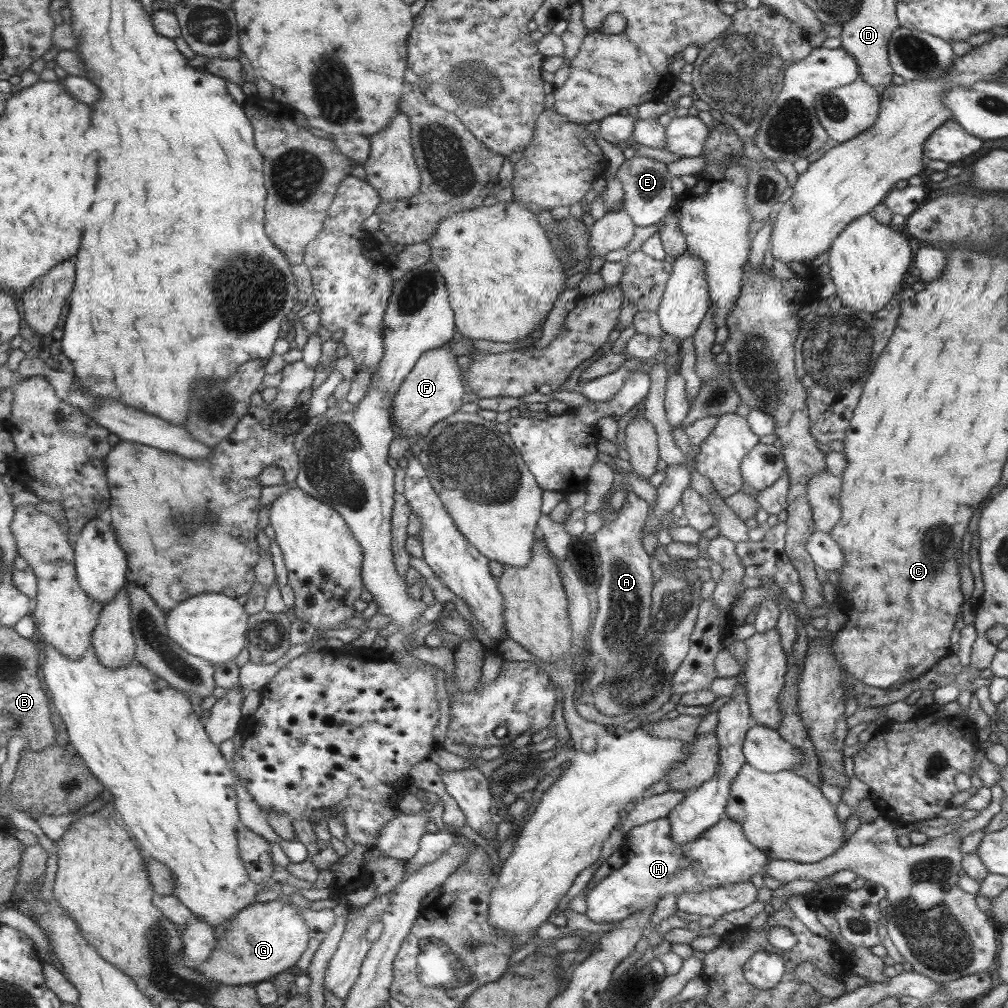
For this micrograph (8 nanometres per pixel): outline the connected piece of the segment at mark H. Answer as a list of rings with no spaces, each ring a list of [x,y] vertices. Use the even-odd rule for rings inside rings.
[[[725,817],[707,828],[705,832],[701,832],[693,842],[687,842],[687,844],[673,842],[670,834],[670,822],[666,818],[647,822],[624,833],[624,840],[619,851],[623,851],[625,862],[617,870],[613,870],[611,874],[599,880],[587,892],[584,914],[595,924],[599,924],[601,921],[619,922],[639,909],[657,904],[657,901],[665,894],[673,893],[674,896],[677,896],[683,893],[709,891],[727,886],[729,883],[749,881],[751,875],[755,873],[760,873],[762,876],[767,874],[767,854],[750,843],[739,822],[728,820]]]

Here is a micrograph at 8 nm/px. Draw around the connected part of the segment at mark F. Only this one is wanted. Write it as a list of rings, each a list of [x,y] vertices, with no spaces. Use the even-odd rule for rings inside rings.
[[[450,344],[433,348],[419,356],[413,370],[403,379],[392,398],[393,420],[403,436],[424,437],[435,423],[453,415],[461,404],[459,400],[463,396],[463,386],[459,380],[455,356],[449,354],[447,347]]]

